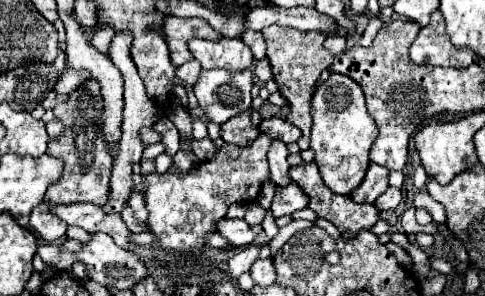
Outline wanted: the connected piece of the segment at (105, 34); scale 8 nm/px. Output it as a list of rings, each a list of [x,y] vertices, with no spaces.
[[[105,26],[105,28],[101,28],[101,30],[97,30],[95,34],[93,34],[93,38],[91,38],[91,44],[99,50],[99,52],[109,52],[109,40],[113,38],[113,34],[115,32],[111,32],[111,26]]]

